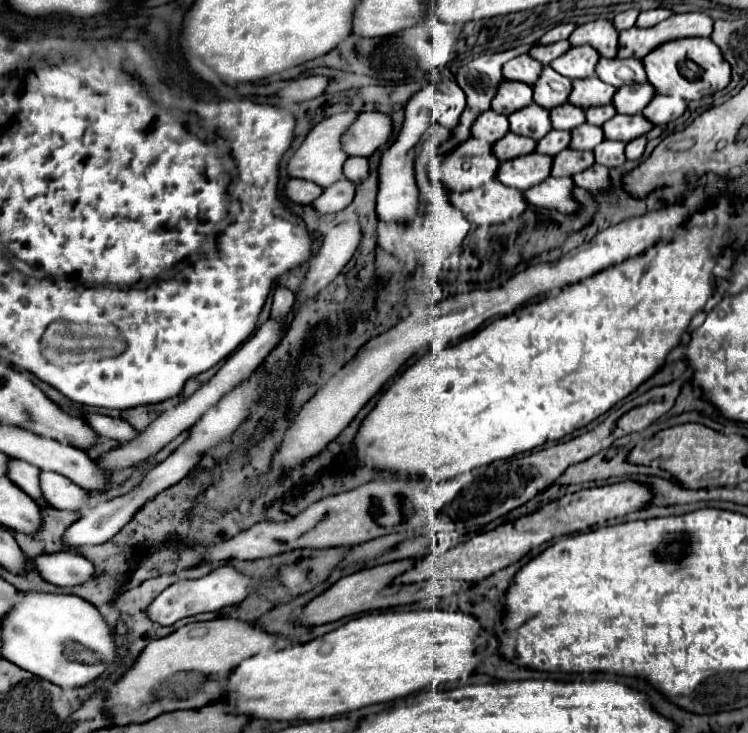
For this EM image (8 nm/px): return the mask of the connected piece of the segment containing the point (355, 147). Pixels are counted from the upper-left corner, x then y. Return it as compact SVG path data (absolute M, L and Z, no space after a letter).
M361 112L343 136L343 150L349 156L371 156L393 134L393 122L383 112Z

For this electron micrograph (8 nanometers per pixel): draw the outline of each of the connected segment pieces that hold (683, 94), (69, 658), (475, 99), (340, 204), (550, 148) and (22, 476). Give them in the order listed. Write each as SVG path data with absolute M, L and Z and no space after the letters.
M683 38L667 42L647 54L647 58L643 58L643 66L657 94L679 96L687 102L711 96L713 92L723 90L731 80L731 66L711 38Z
M21 592L1 626L5 660L63 688L97 680L117 656L113 628L93 604L79 596Z
M519 46L519 48L513 48L513 50L501 52L501 54L481 56L481 58L477 58L477 60L469 62L467 66L463 66L463 68L457 72L457 84L461 86L461 90L463 90L465 96L467 96L467 108L465 108L465 112L463 112L463 116L461 116L461 122L459 122L459 126L455 128L451 140L449 140L447 144L443 144L443 152L455 150L455 146L457 146L459 142L465 142L465 140L469 138L471 126L473 126L475 118L477 118L479 114L483 114L485 110L491 108L491 100L493 100L493 96L495 96L495 90L497 90L499 82L503 80L503 72L501 72L501 70L503 70L503 64L509 62L509 60L513 60L513 58L517 58L519 54L527 52L529 48L531 48L531 46Z
M341 178L339 182L325 188L323 194L313 202L313 206L317 212L329 214L347 208L353 198L355 198L355 184L347 182L347 178Z
M551 130L545 138L541 138L537 142L537 152L541 154L549 154L549 156L555 156L559 154L561 150L569 148L569 142L571 142L571 134L569 132L563 132L563 130Z
M11 460L9 462L9 470L7 476L13 484L17 484L25 494L29 494L39 506L47 506L41 486L39 486L39 474L41 470L23 462L23 460Z

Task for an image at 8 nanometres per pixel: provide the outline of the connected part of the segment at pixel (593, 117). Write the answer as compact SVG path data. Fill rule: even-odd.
M607 104L607 106L595 106L595 108L587 108L587 122L595 124L595 126L603 126L607 120L611 120L615 116L615 106Z

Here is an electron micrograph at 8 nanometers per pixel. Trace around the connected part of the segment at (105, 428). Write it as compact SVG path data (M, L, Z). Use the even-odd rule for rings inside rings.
M89 414L85 416L85 420L89 422L89 426L105 436L105 438L113 438L113 440L119 440L119 442L129 442L133 440L139 432L125 420L121 418L109 418L109 416L101 416L101 414Z

